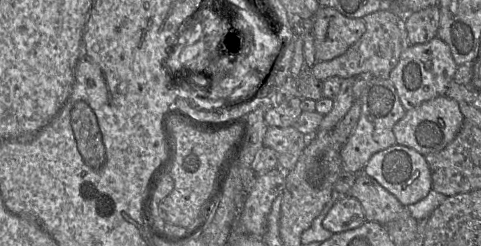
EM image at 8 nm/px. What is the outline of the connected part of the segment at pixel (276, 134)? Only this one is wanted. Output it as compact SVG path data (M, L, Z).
M295 126L268 127L264 137L264 146L276 151L278 167L283 172L294 168L307 143L308 137Z

